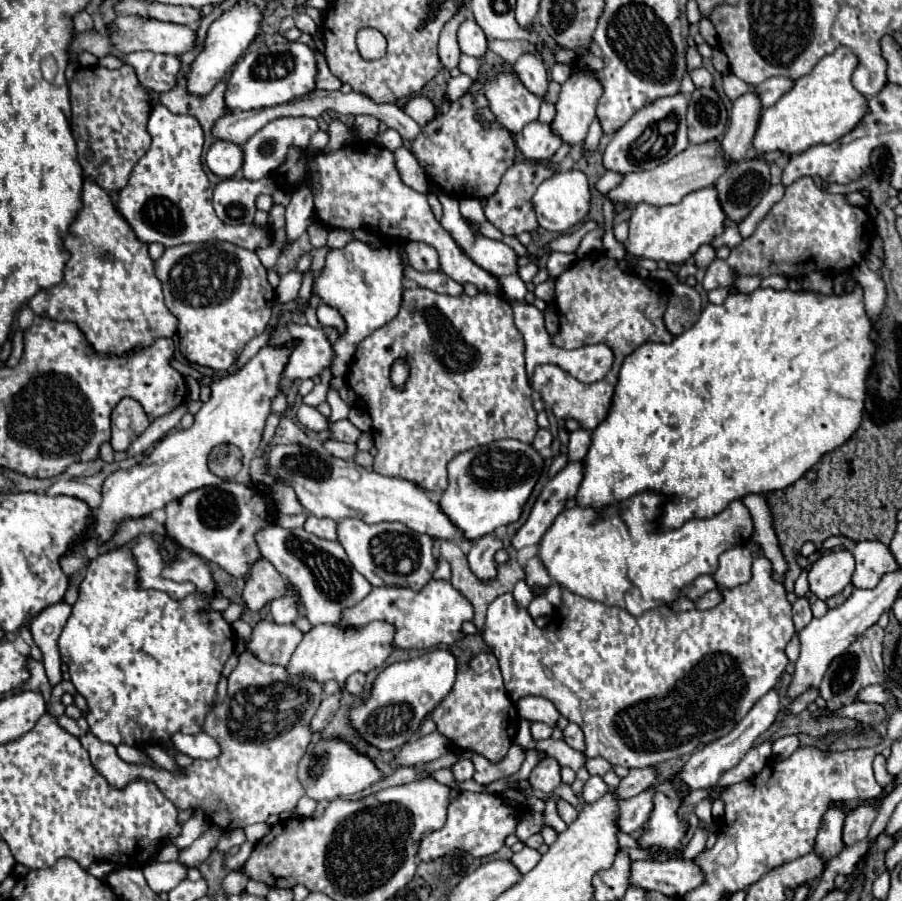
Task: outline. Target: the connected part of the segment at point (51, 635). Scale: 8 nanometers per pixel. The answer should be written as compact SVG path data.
M60 601L60 605L46 607L46 611L42 611L42 615L34 617L34 621L30 625L34 643L42 651L42 661L44 661L46 675L48 675L48 681L50 681L52 687L62 681L60 655L58 655L56 641L58 641L62 627L64 627L68 617L70 617L70 605Z

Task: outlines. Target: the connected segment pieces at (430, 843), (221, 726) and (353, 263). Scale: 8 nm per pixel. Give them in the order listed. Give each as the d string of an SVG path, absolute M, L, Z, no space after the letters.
M458 793L458 801L452 801L448 807L448 821L440 831L426 835L418 847L418 859L430 863L452 849L462 849L472 857L488 857L494 855L504 839L516 833L516 825L520 821L520 809L504 803L504 799L496 793Z
M244 651L240 655L238 667L228 677L226 701L212 707L210 715L206 715L206 721L204 721L204 733L214 737L222 747L220 757L214 757L208 761L194 761L190 767L184 769L184 775L172 775L172 773L156 769L156 767L142 767L142 765L124 763L116 755L114 745L98 741L94 735L90 735L90 731L80 737L80 743L90 753L94 767L108 779L108 783L112 787L126 787L128 781L142 777L142 779L158 783L160 791L170 801L174 801L178 809L188 809L188 807L202 809L208 815L208 819L212 823L216 823L222 831L230 831L236 827L244 829L252 823L266 821L270 815L294 811L298 799L304 795L302 785L298 783L298 777L296 777L296 765L312 741L314 731L312 731L310 723L312 723L314 713L320 707L322 693L324 693L324 685L318 683L316 679L300 675L300 673L290 675L286 671L286 667L262 663L254 653Z
M350 241L342 249L330 249L322 273L314 279L312 291L322 299L322 303L338 309L346 321L346 331L334 343L334 367L332 375L346 375L354 351L362 339L394 319L402 305L404 295L404 261L398 245L384 245L372 249L366 243Z

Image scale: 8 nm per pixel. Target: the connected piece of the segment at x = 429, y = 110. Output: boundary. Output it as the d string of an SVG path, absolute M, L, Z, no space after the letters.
M414 95L404 103L406 115L410 115L420 127L426 127L436 117L436 103L426 95Z

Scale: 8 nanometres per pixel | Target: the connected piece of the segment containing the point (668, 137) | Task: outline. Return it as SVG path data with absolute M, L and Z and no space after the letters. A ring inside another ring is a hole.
M676 93L670 97L654 99L652 103L646 103L640 111L628 119L624 127L620 127L612 141L606 147L604 153L604 165L606 169L620 171L620 173L632 173L632 171L644 171L654 169L660 163L666 163L676 153L684 151L688 147L686 139L686 107L688 97L684 93Z

